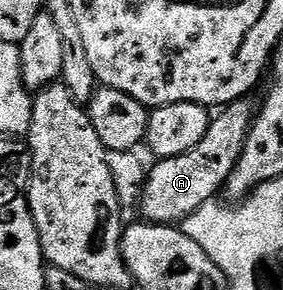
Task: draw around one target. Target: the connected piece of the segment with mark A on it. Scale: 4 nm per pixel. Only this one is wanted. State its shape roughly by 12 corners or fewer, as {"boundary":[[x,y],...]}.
{"boundary":[[239,100],[188,152],[149,167],[147,222],[180,224],[215,201],[256,113]]}

